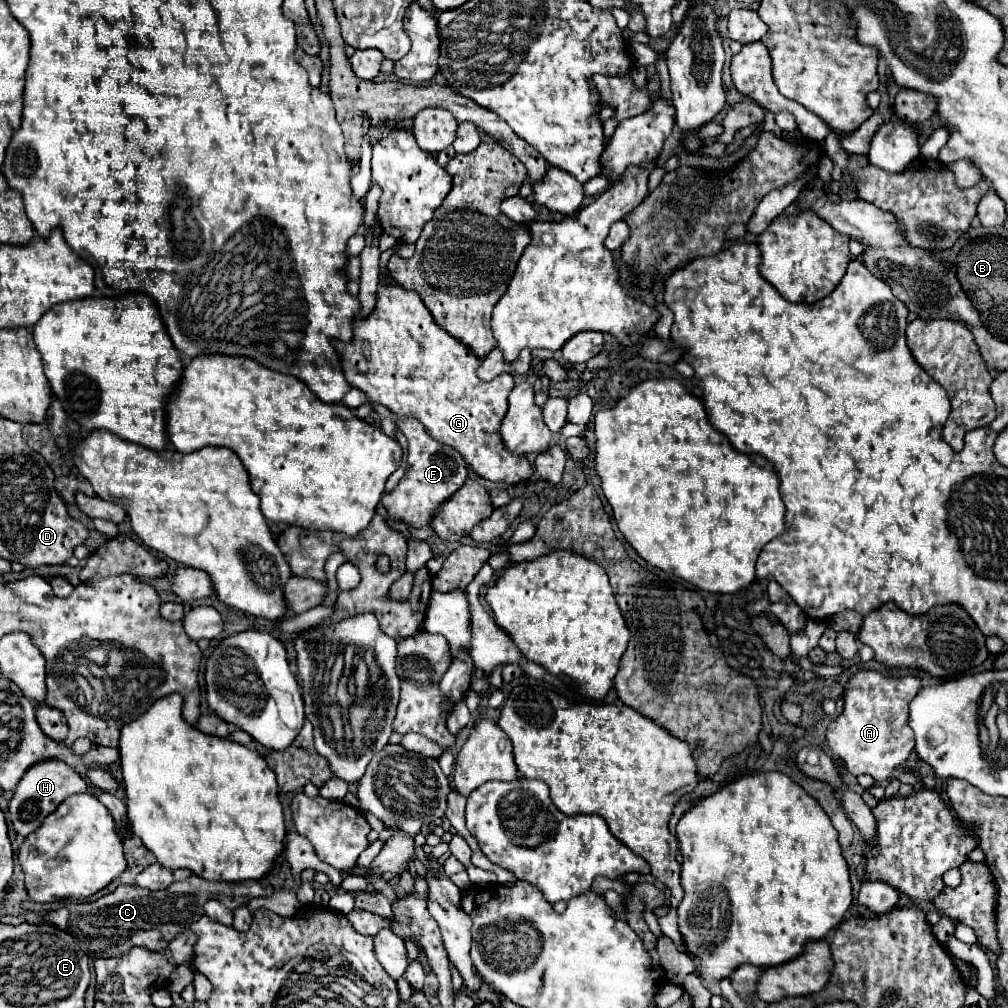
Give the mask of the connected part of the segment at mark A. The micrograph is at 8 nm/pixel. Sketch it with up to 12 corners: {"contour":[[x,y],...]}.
{"contour":[[857,672],[827,744],[887,780],[913,750],[915,676]]}

